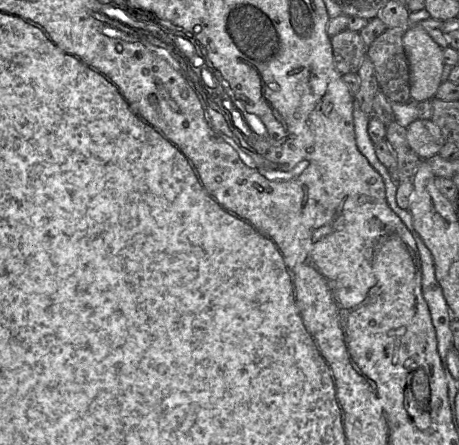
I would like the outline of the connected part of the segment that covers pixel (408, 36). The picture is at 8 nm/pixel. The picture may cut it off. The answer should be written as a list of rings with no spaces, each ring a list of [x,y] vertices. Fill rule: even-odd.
[[[418,24],[404,32],[403,46],[410,69],[412,101],[432,100],[442,83],[443,48]]]

